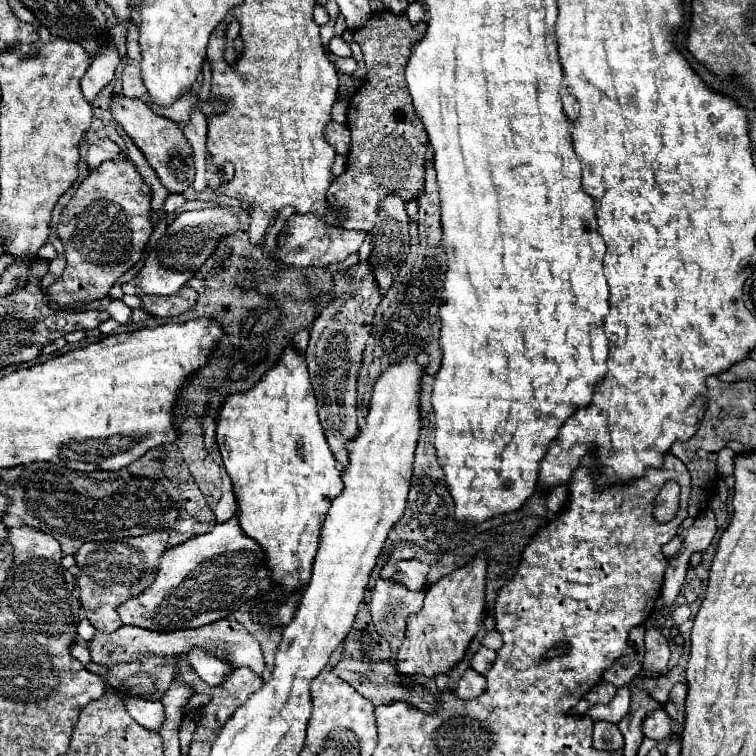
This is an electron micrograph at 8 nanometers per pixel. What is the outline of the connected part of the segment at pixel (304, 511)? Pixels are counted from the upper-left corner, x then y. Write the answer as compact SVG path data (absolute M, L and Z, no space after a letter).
M289 344L281 358L261 376L261 380L247 392L235 392L235 394L229 394L227 400L223 402L221 410L219 410L219 416L217 416L217 444L219 444L219 452L221 452L221 458L223 458L223 466L233 482L233 490L235 490L235 496L239 500L239 524L243 528L243 532L251 538L255 538L265 554L267 554L267 564L271 568L271 578L281 584L287 592L291 592L293 588L303 588L307 582L309 582L309 572L311 572L311 566L313 566L313 560L315 560L315 554L317 554L317 548L319 548L319 540L321 540L321 526L323 526L323 520L327 516L327 510L331 506L331 500L339 496L339 492L343 490L343 480L341 480L341 472L337 470L337 462L329 450L329 444L323 436L323 428L319 424L319 416L317 416L317 398L315 398L315 392L313 392L313 386L311 386L311 376L309 376L309 370L307 370L307 364L305 364L305 356L301 352L297 352L297 348L293 344Z

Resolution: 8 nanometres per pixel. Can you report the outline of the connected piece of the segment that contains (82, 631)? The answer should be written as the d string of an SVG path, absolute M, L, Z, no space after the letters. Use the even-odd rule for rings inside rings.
M83 618L79 624L77 624L77 634L79 634L79 638L83 640L83 642L89 642L89 636L95 636L95 628L93 628L93 624L89 624L89 620L87 618Z

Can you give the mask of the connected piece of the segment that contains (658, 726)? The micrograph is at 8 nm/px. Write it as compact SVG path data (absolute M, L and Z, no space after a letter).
M655 710L645 718L643 732L647 738L667 740L667 738L671 738L671 718L667 716L665 710Z

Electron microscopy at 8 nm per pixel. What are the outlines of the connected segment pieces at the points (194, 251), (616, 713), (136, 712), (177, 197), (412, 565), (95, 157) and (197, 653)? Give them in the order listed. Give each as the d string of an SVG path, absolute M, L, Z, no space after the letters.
M209 208L209 210L195 210L195 212L181 212L165 232L165 246L161 248L161 242L153 248L153 252L147 256L145 266L139 270L139 274L123 284L123 294L175 294L193 274L195 270L209 258L219 242L221 236L231 234L239 228L239 220L227 210L227 208Z
M629 686L625 688L619 688L615 698L603 706L603 704L595 704L587 710L587 714L597 722L597 720L607 720L607 722L619 722L627 712L629 712L629 706L631 706L631 690Z
M123 694L123 704L135 722L149 724L149 730L159 730L161 718L163 718L161 701L151 701Z
M169 194L167 200L165 200L165 204L163 204L163 210L165 210L165 214L173 214L175 208L181 208L183 204L185 204L183 194Z
M403 560L397 564L397 574L393 578L409 590L421 590L427 582L427 574L429 574L427 564L419 560Z
M97 140L95 144L89 146L85 162L93 170L101 162L105 162L105 160L117 160L119 156L121 156L121 150L119 150L119 146L113 140Z
M193 648L191 652L187 652L187 660L191 660L191 666L195 668L195 672L211 686L221 684L221 680L233 670L233 666L227 664L225 660L217 658L211 652L203 652L199 648Z

